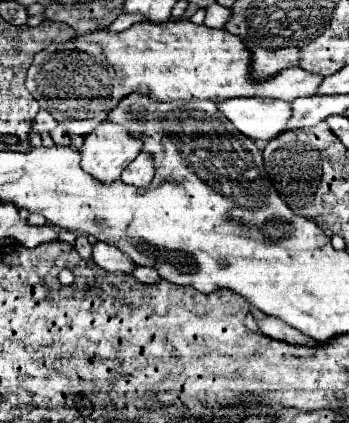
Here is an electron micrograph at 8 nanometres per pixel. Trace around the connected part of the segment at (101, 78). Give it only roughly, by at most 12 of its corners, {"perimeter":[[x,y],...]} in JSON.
{"perimeter":[[192,21],[36,53],[34,99],[294,101],[324,77],[252,79],[242,39]]}

